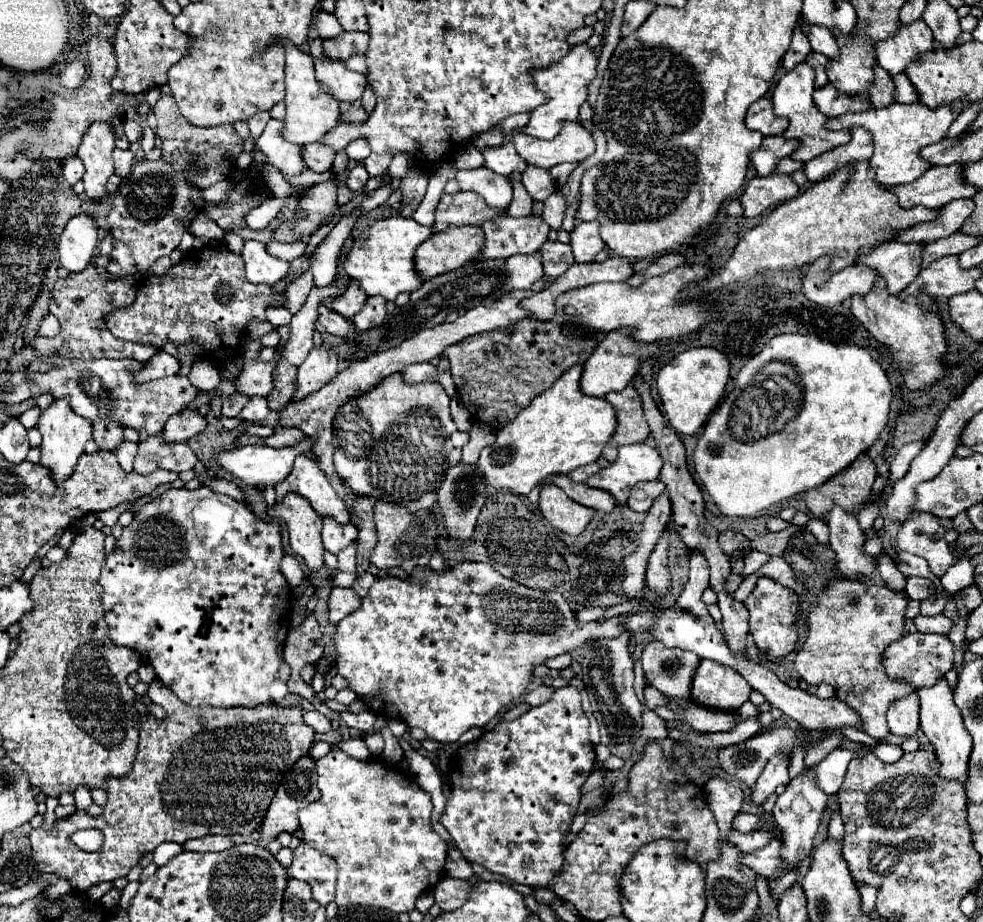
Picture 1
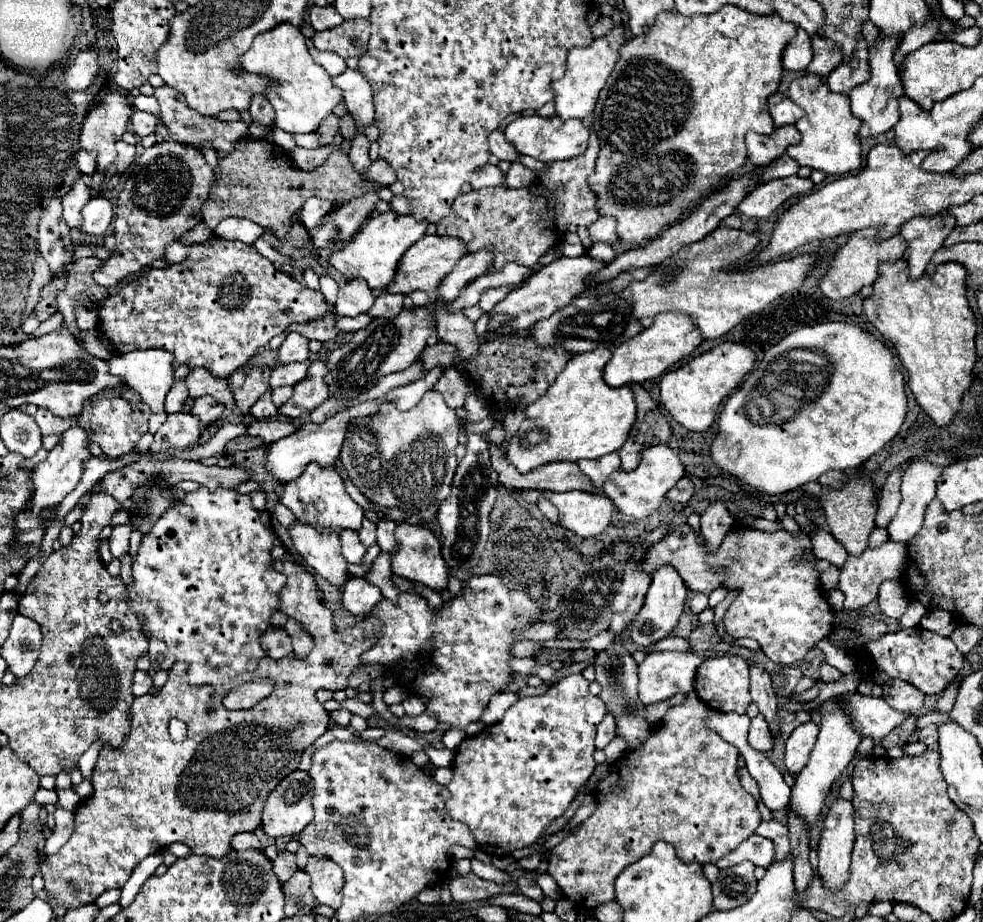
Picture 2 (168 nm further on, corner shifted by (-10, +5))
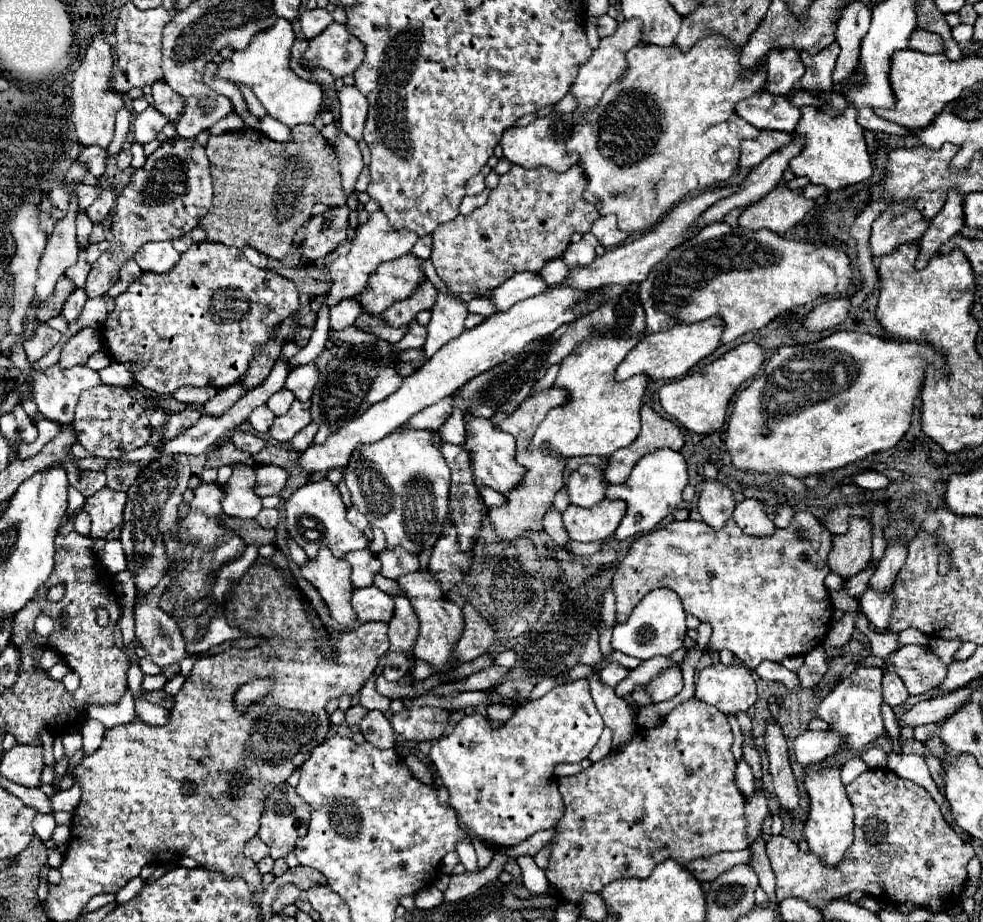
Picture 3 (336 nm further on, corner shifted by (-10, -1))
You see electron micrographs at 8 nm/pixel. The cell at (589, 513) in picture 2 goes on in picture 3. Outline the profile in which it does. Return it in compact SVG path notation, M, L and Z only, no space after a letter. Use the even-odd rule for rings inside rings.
M603 499L595 507L583 509L569 505L563 511L563 525L571 539L581 543L605 541L615 533L625 515L625 503Z

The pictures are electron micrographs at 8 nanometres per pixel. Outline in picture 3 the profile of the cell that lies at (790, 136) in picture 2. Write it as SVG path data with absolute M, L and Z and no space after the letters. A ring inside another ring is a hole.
M761 131L761 135L757 139L745 139L745 141L741 141L739 165L749 167L749 169L757 167L773 151L789 145L791 139L793 139L791 133L783 133L783 131Z

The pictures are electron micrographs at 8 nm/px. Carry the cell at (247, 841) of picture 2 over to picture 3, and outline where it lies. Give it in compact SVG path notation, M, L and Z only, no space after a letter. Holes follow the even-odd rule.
M253 837L251 841L247 841L247 845L245 845L245 857L249 857L255 863L259 863L267 855L269 855L269 849L265 847L265 843L261 843L259 837Z

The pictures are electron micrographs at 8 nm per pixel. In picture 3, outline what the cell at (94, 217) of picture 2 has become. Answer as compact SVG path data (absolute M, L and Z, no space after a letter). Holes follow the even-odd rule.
M99 179L99 185L103 187L103 193L95 199L95 203L91 207L87 207L87 215L95 225L101 225L101 221L105 221L105 217L109 215L111 207L115 205L115 193L109 187L107 179Z

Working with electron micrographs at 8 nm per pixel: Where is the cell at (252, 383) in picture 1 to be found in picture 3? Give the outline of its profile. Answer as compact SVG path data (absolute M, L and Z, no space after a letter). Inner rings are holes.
M315 363L299 365L299 367L291 369L289 379L285 381L285 389L289 389L299 401L309 401L317 379L319 379L319 371L317 371Z

